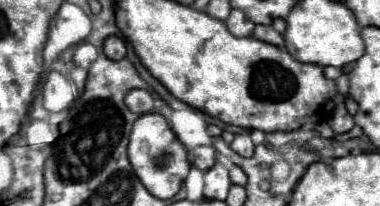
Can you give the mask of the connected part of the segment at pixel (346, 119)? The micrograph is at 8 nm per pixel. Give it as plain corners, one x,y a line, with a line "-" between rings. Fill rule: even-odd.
338,95
338,102
336,103
336,109
332,113
332,129
334,133
348,133
352,127
354,127
354,119
352,115
346,111
345,96

